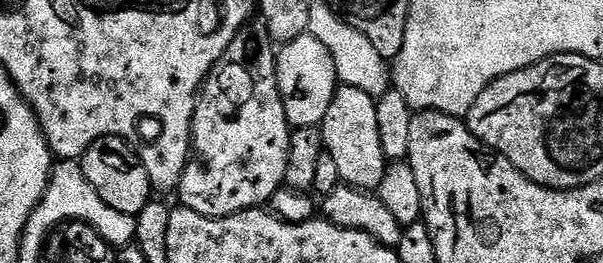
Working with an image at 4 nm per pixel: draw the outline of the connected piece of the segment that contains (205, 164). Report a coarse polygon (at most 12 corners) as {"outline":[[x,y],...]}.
{"outline":[[249,23],[192,120],[183,208],[229,217],[284,185],[292,129]]}

